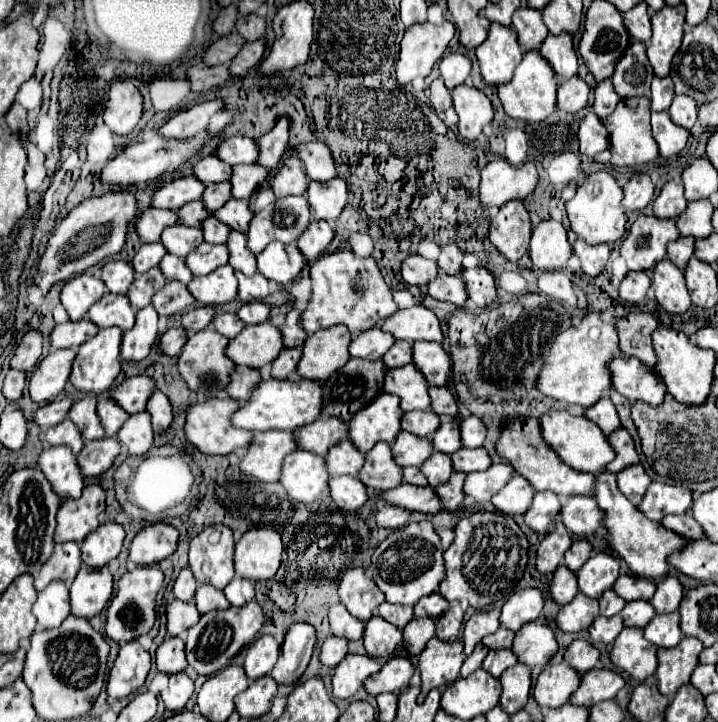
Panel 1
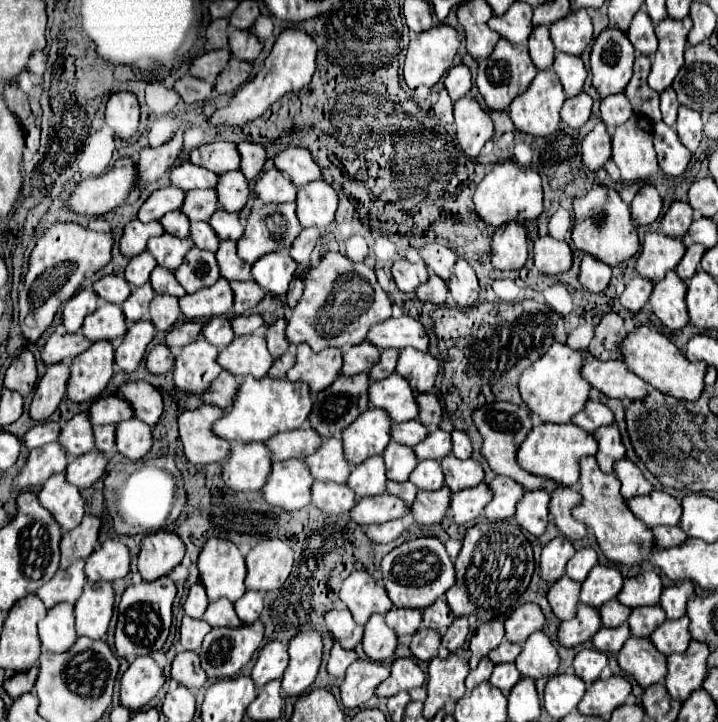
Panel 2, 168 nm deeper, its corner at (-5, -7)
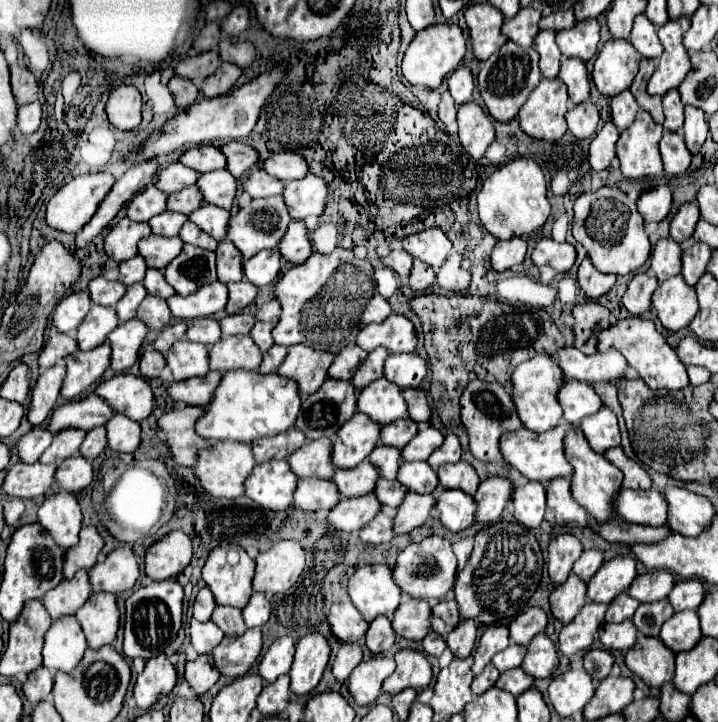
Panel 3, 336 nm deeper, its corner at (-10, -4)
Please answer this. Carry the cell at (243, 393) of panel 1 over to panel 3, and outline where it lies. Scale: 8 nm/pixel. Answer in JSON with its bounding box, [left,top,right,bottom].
[168,371,222,407]

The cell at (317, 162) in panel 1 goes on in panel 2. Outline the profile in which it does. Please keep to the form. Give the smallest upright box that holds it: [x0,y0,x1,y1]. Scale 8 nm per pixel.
[273,148,321,188]

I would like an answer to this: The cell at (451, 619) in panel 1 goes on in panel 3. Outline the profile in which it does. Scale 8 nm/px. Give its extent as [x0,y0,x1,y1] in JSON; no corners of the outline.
[446,619,476,657]

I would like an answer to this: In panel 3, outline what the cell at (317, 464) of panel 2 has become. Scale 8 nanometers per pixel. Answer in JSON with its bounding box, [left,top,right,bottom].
[290,437,334,479]

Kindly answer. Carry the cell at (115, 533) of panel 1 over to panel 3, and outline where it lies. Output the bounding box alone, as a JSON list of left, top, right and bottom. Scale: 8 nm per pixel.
[90,547,140,593]

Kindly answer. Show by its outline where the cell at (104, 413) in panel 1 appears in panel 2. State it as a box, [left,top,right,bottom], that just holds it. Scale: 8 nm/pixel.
[93,426,115,456]

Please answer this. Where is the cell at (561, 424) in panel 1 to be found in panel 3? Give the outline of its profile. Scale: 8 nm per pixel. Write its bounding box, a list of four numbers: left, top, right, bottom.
[500,421,574,483]

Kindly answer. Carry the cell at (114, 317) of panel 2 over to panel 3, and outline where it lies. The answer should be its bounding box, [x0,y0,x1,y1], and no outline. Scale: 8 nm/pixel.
[76,305,120,351]

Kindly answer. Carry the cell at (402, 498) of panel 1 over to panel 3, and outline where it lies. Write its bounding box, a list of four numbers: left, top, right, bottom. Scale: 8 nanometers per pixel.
[328,493,382,531]

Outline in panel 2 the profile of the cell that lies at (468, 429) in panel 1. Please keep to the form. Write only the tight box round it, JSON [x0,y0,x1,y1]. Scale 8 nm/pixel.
[451,430,471,460]

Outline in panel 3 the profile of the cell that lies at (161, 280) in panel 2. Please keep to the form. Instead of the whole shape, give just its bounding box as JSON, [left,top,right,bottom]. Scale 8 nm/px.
[144,269,176,299]

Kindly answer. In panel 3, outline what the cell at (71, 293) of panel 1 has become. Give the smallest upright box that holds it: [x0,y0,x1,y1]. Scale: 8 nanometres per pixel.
[52,291,92,337]

